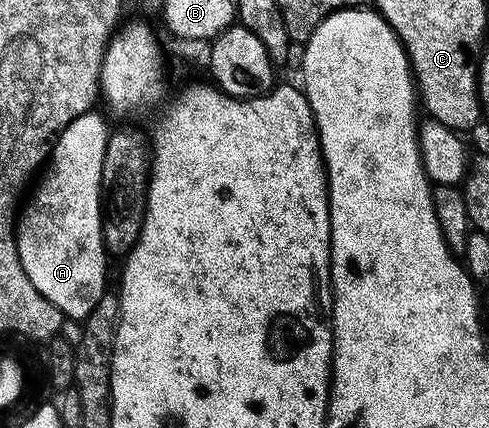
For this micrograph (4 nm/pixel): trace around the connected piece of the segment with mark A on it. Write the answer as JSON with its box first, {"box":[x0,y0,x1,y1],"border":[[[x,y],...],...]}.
{"box":[16,111,110,322],"border":[[[93,111],[78,115],[74,123],[70,123],[56,139],[52,152],[46,162],[46,168],[39,178],[40,186],[32,198],[27,198],[16,226],[16,246],[22,267],[26,275],[30,275],[30,283],[58,307],[65,318],[83,322],[90,311],[94,311],[94,303],[102,299],[106,292],[104,285],[104,236],[102,235],[102,219],[100,218],[100,184],[102,183],[102,159],[106,155],[106,143],[110,136],[110,128]]]}

